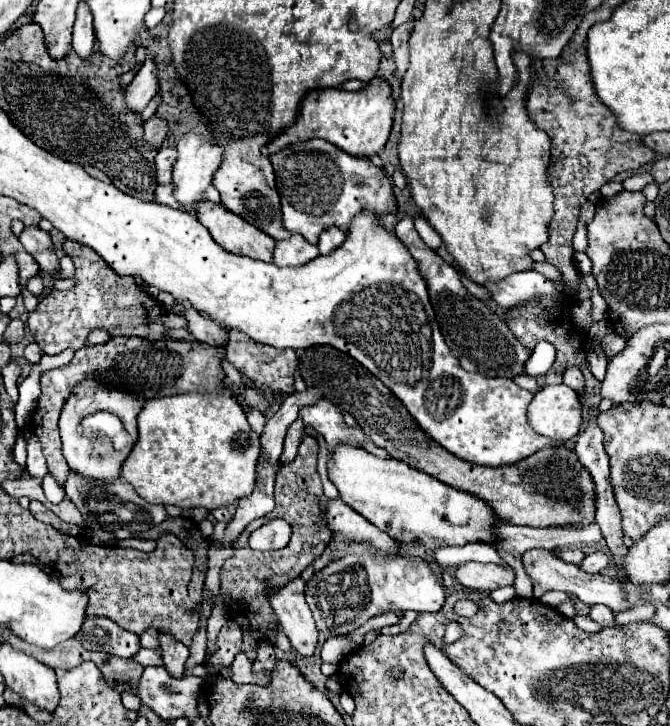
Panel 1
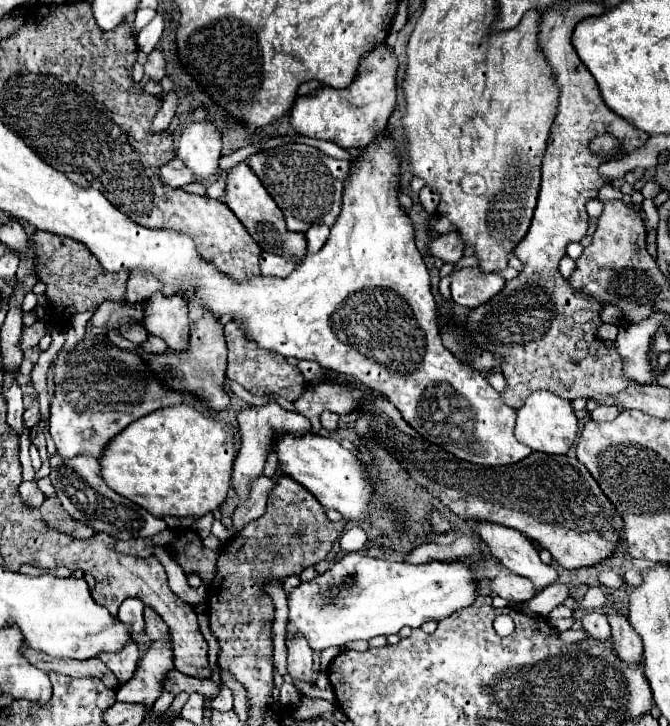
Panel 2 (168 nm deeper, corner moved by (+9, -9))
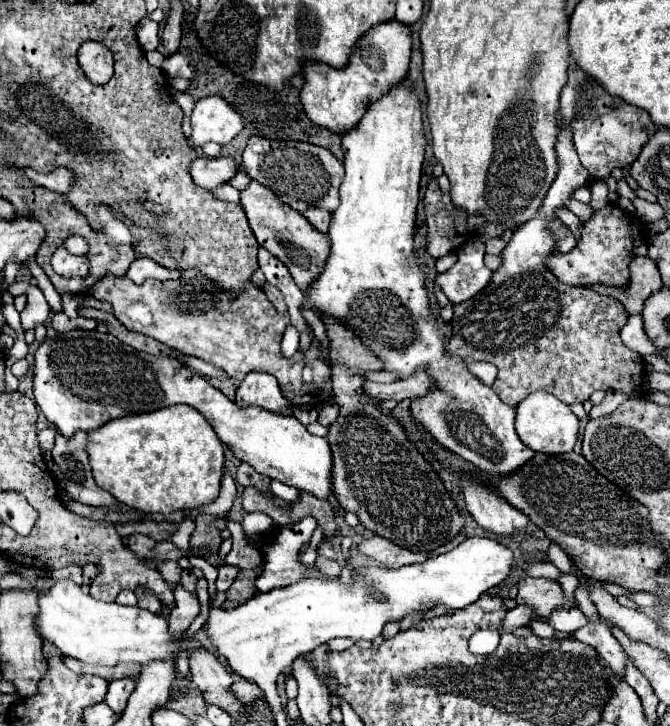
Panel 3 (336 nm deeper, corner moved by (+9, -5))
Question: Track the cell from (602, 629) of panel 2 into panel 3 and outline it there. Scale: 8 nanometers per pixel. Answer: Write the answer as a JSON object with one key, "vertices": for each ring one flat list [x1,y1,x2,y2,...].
{"vertices":[[589,621,585,627,577,629,573,633,575,639,595,647,595,651,599,651,599,657,603,661,609,663,609,667,623,677,623,659,625,659,625,653,623,653,623,647,619,645,619,641,611,635,611,629,607,623,603,621]]}

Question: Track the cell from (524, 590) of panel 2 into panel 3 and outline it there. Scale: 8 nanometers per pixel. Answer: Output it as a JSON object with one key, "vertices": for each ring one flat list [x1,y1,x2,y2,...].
{"vertices":[[525,577,517,583,517,587,519,587,519,593,515,601,519,605,533,605,535,611,539,611,539,617,543,619,547,619,553,609,563,607,561,585,557,581]]}

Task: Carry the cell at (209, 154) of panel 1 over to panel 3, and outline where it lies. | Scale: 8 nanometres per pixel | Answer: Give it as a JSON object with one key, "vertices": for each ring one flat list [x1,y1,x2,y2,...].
{"vertices":[[209,95,197,101,191,115,191,127,189,145,199,151,209,141,219,145,229,143,243,129,243,123,225,99]]}

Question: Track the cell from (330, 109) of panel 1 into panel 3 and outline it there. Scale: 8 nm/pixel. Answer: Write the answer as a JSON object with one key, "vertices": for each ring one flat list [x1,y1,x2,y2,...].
{"vertices":[[387,21,371,27,353,47,349,65,345,69,331,69,317,61,309,61,303,67,305,85,301,89,301,103,307,117,337,135,347,135,353,127,359,125,361,117,367,113,367,107,379,97,387,95,395,85,399,85,407,71,411,59,411,35,409,27]]}

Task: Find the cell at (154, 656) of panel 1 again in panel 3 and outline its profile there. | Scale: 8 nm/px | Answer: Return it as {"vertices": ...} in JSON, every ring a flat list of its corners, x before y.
{"vertices":[[241,677,231,685,231,693,233,693,235,699,239,699,241,703,251,703,251,699,263,697,263,691,261,691,255,683,249,683,249,681,241,679]]}

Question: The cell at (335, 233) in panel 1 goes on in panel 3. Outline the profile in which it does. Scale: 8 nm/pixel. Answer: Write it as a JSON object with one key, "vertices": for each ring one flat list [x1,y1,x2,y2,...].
{"vertices":[[311,209,311,211,307,211,307,213,305,213,305,217,307,217,307,221,309,221,317,231,327,233,327,227,329,227,329,221,331,221,331,213]]}

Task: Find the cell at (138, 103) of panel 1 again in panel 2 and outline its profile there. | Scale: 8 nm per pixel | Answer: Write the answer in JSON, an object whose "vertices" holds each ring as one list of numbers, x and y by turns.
{"vertices":[[153,49,147,55,147,63,145,63,145,77,143,83,147,83,149,79,153,81,161,81,165,77,165,57,159,49]]}

